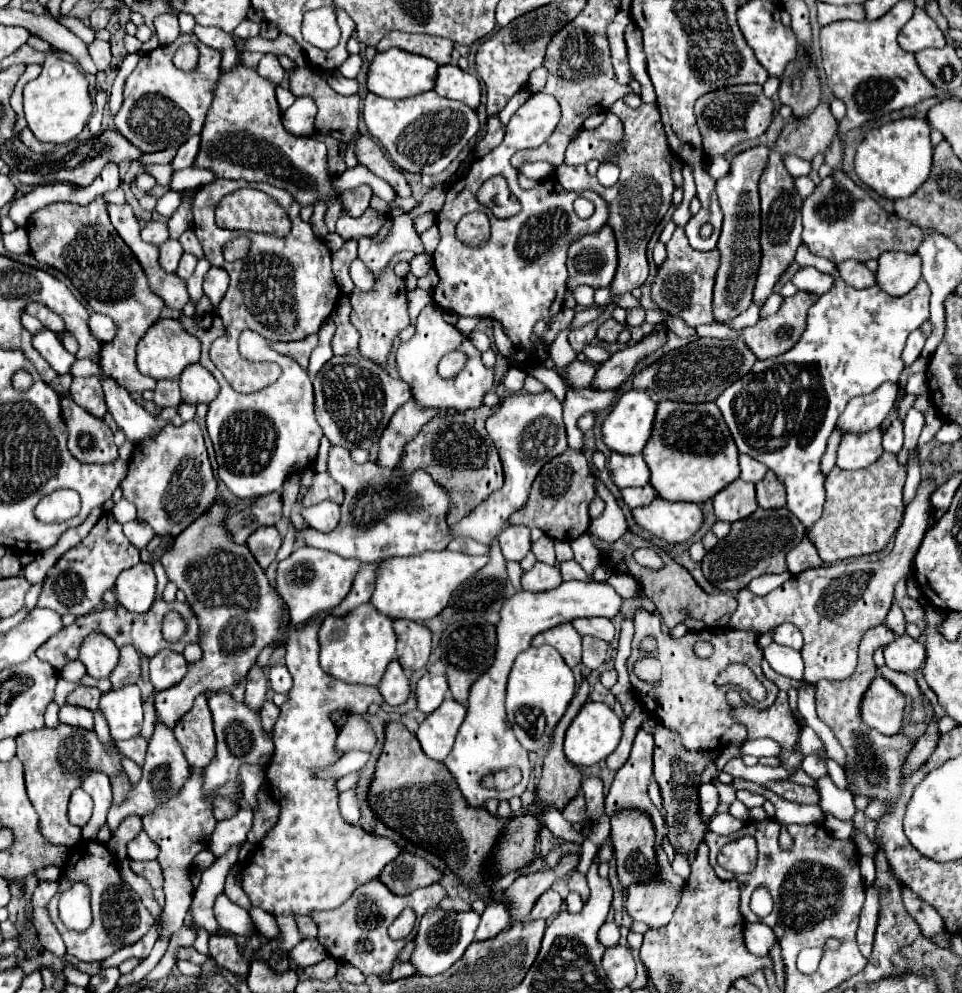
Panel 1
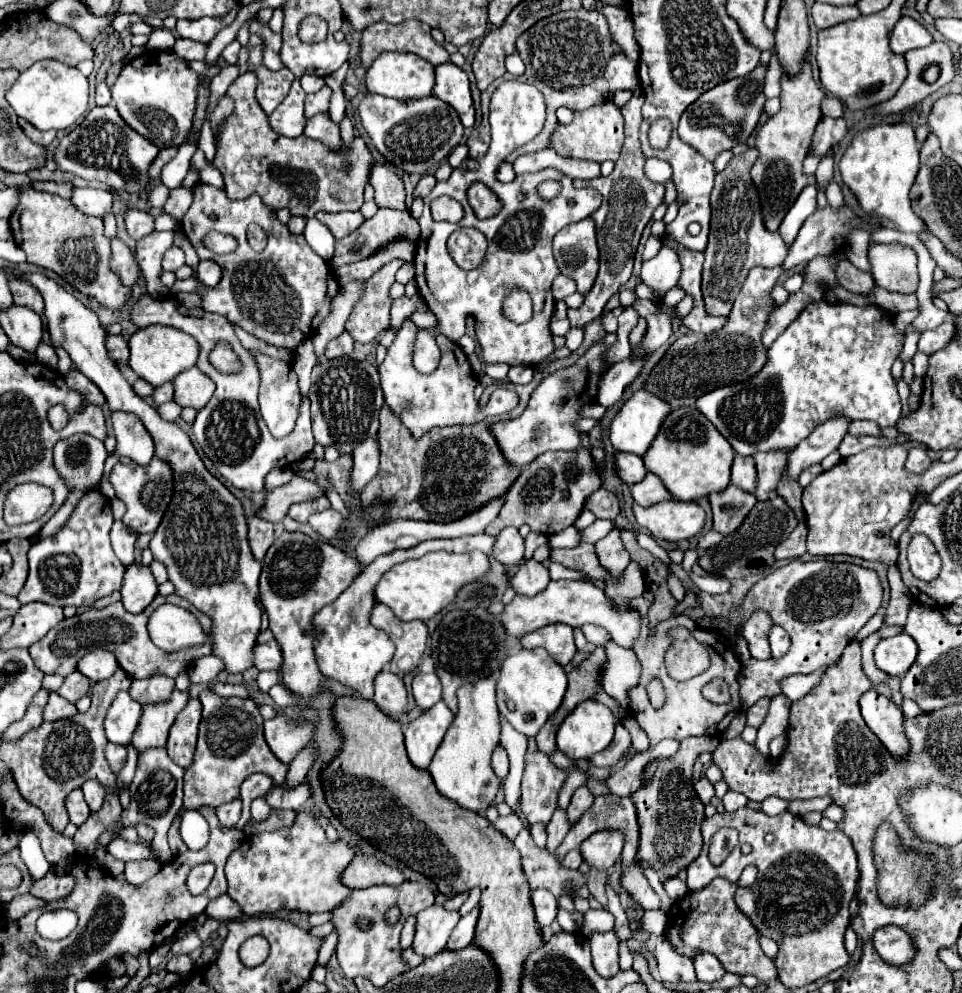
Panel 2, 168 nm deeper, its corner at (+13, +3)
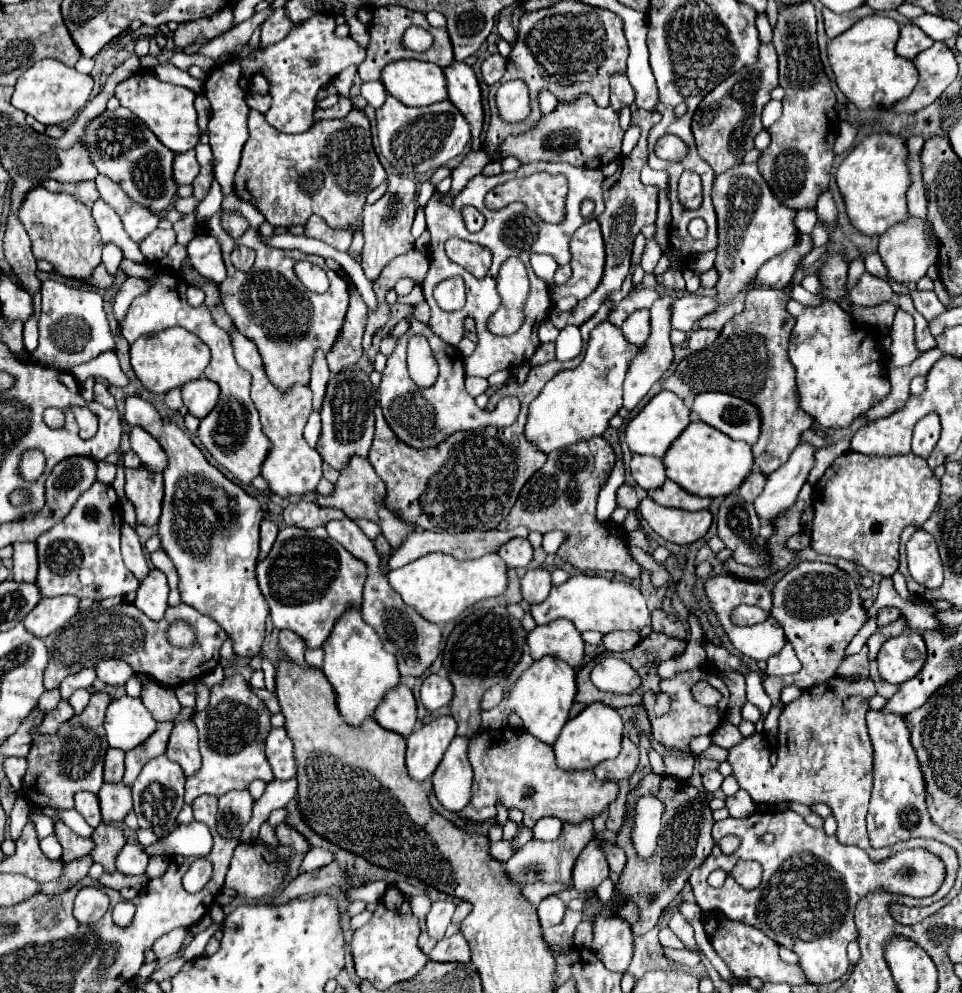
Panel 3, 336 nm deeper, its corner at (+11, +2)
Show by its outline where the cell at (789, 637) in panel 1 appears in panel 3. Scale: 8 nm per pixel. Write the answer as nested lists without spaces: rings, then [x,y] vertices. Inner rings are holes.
[[[786,644],[780,654],[772,656],[768,660],[766,674],[770,674],[770,676],[786,676],[786,674],[796,674],[798,670],[800,670],[800,660],[796,658],[794,648],[790,644]]]

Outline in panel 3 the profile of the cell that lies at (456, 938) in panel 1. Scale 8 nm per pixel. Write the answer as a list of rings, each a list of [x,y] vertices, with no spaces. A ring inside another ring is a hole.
[[[438,900],[438,902],[432,902],[432,908],[426,916],[426,928],[428,928],[428,934],[432,940],[442,940],[444,938],[444,932],[452,920],[452,914],[456,910],[456,904],[450,902],[450,900]]]

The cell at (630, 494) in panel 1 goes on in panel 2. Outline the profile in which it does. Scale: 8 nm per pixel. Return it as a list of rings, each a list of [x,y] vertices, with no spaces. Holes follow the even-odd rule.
[[[648,473],[640,483],[630,485],[630,495],[638,505],[644,505],[644,507],[648,507],[650,503],[672,499],[670,493],[666,491],[666,487],[662,485],[662,481],[656,479],[656,475],[652,475],[652,473]]]

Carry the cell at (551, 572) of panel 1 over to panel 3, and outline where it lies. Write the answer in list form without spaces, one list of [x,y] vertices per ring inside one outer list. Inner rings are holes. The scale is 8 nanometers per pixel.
[[[544,568],[528,570],[522,578],[522,596],[528,604],[538,604],[546,600],[546,596],[552,590],[552,578],[550,572]]]

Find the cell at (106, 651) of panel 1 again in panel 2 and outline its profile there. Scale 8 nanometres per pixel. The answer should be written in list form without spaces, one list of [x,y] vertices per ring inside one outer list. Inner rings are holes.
[[[104,649],[86,653],[78,663],[78,671],[82,675],[86,675],[90,681],[106,679],[108,675],[112,675],[116,671],[116,667],[118,667],[116,657],[112,655],[112,651],[104,651]]]

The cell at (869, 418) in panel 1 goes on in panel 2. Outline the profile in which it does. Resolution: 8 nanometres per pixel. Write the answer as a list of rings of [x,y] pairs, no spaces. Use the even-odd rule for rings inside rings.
[[[830,419],[816,427],[810,437],[798,443],[798,447],[788,455],[788,475],[790,479],[798,479],[800,471],[820,463],[830,451],[838,449],[840,441],[848,435],[852,419]]]

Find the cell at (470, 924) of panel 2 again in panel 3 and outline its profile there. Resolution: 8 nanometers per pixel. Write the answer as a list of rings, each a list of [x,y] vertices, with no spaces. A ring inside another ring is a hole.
[[[458,932],[450,938],[442,938],[440,942],[436,942],[436,946],[432,948],[432,952],[428,956],[434,962],[460,962],[460,964],[466,964],[466,962],[470,962],[470,948],[466,944],[466,938]]]

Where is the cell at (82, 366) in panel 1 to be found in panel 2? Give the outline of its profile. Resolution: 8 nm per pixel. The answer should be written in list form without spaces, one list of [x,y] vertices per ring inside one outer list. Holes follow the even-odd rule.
[[[44,341],[40,343],[40,347],[36,351],[36,359],[38,359],[40,365],[46,365],[50,369],[56,369],[58,367],[58,355],[56,355],[56,351],[50,345],[46,345]]]

